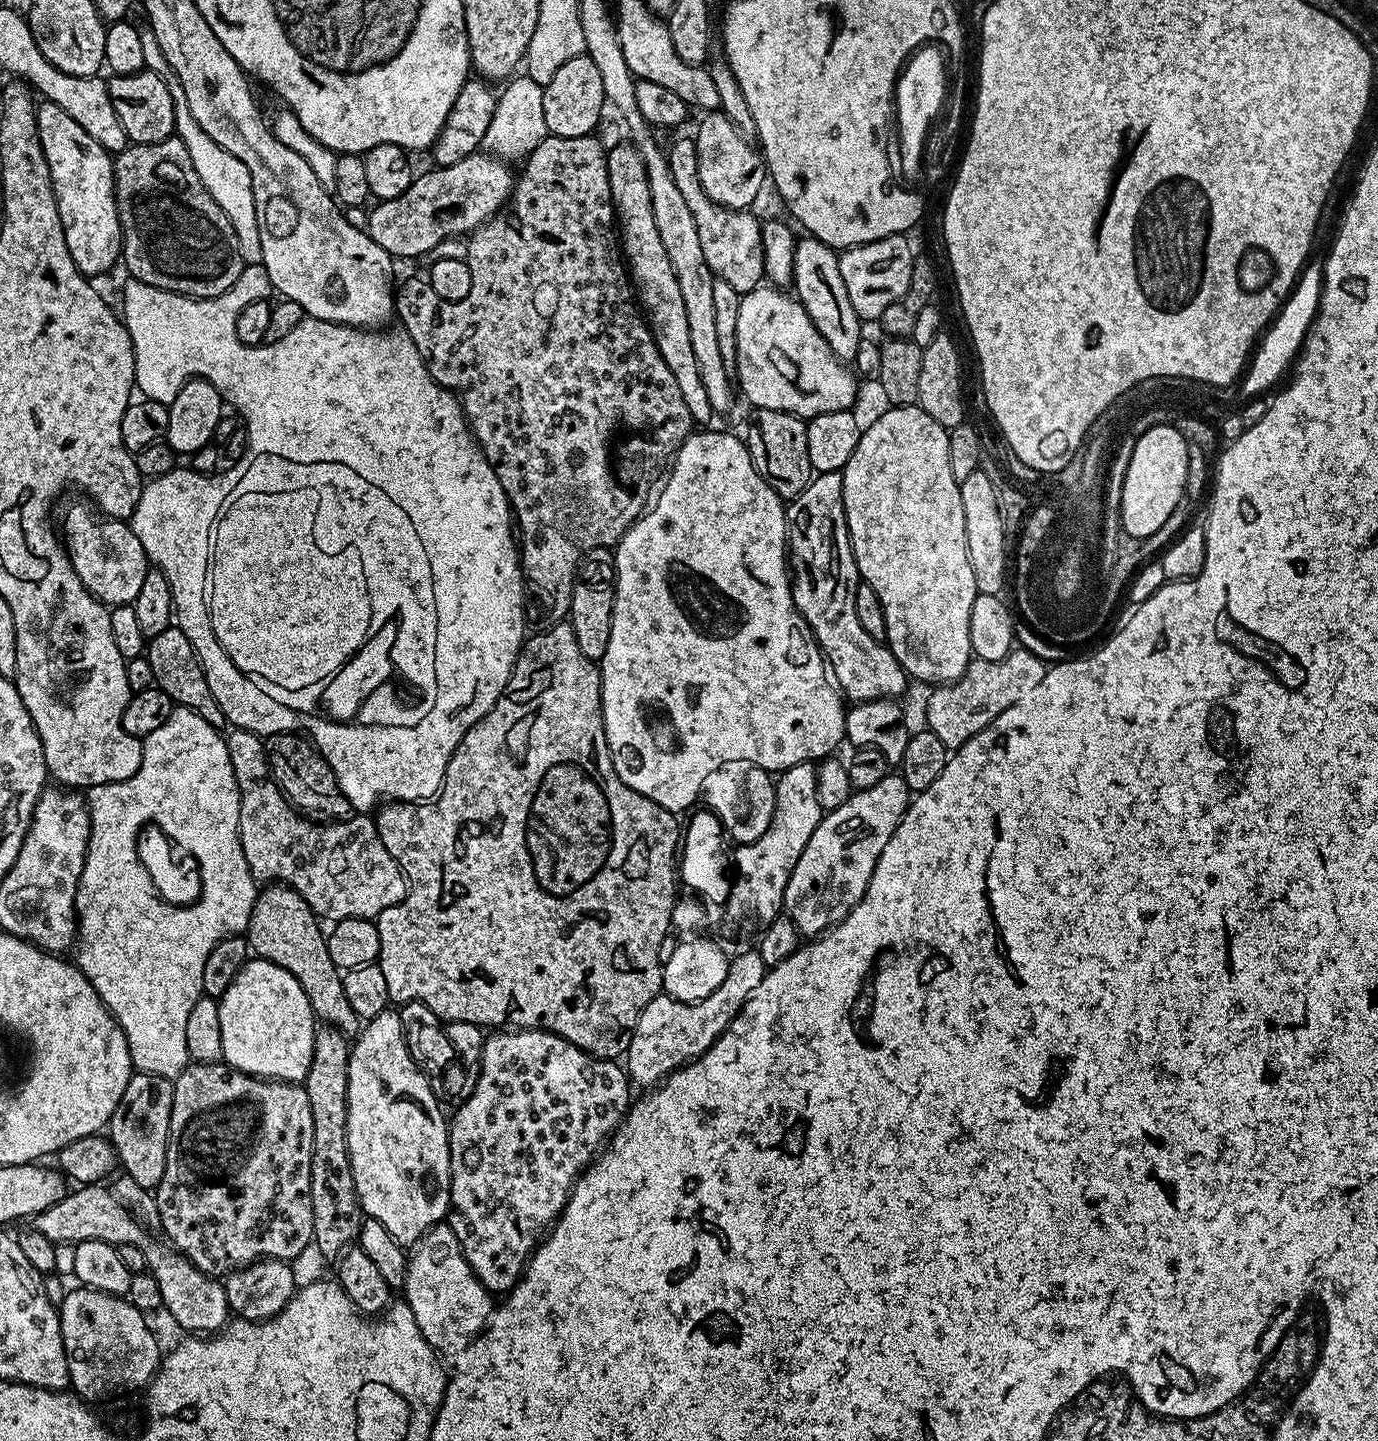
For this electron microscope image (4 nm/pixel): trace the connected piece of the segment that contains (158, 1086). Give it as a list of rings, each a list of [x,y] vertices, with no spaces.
[[[133,1071],[114,1114],[108,1120],[106,1132],[116,1151],[119,1167],[122,1172],[124,1168],[125,1174],[140,1188],[155,1190],[166,1170],[172,1086],[169,1077]]]

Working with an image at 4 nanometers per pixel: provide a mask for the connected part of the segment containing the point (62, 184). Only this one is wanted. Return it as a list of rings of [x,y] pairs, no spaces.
[[[41,103],[36,109],[38,138],[50,162],[50,178],[58,202],[58,214],[62,218],[62,230],[66,234],[66,246],[74,266],[83,276],[95,278],[111,270],[122,256],[120,215],[116,205],[113,157],[62,106]]]

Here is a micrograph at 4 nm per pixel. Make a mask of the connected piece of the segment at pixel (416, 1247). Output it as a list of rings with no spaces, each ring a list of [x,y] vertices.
[[[447,1222],[429,1228],[415,1244],[411,1245],[412,1257],[404,1272],[403,1299],[422,1330],[422,1338],[437,1353],[459,1354],[483,1333],[494,1311],[493,1293],[487,1292],[474,1270],[466,1262],[458,1238]]]

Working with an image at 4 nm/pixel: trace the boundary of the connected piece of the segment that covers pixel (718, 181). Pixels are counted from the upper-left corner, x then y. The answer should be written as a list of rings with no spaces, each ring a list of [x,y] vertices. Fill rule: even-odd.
[[[719,110],[705,113],[694,133],[695,154],[698,157],[698,178],[708,197],[728,209],[745,211],[756,197],[767,176],[763,155],[734,128],[733,123]]]

